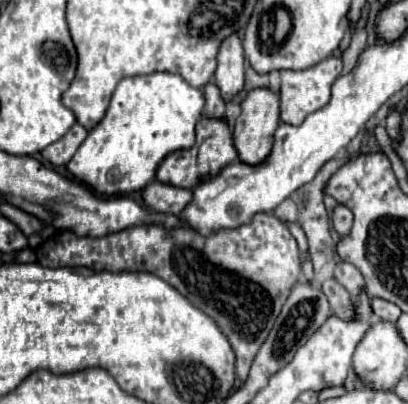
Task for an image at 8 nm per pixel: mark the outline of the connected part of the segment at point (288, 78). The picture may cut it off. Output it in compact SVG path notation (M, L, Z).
M329 56L323 62L319 62L311 68L305 68L305 70L297 70L297 72L295 70L283 70L281 72L281 90L279 90L281 122L291 124L291 126L299 126L307 118L307 114L327 106L329 98L331 98L331 86L341 76L341 68L343 68L341 60L335 56Z

